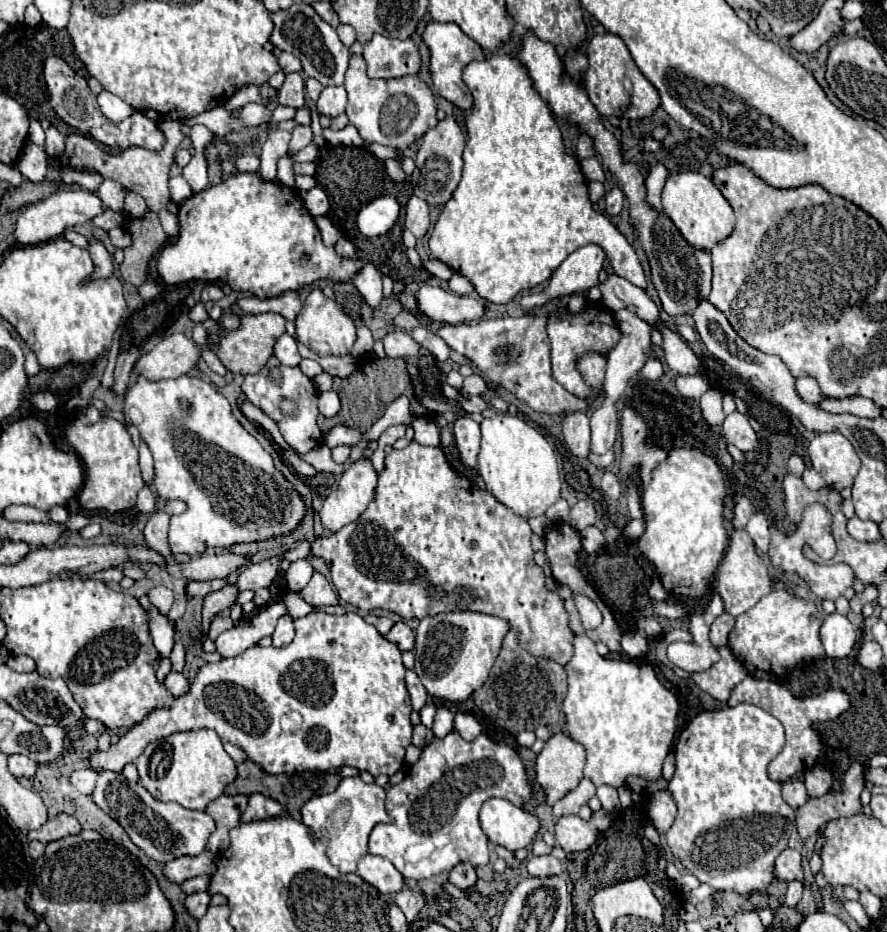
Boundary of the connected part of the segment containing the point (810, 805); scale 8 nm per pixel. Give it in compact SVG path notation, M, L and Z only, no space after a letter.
M853 762L847 774L843 774L841 794L825 794L823 798L809 798L805 806L797 810L797 830L801 838L817 836L817 832L831 820L843 816L861 814L861 792L865 788L863 766Z

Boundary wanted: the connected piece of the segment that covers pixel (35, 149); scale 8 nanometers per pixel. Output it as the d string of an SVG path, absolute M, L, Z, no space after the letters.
M27 142L17 158L15 164L25 178L31 182L43 182L47 178L47 164L45 164L45 150L33 142Z

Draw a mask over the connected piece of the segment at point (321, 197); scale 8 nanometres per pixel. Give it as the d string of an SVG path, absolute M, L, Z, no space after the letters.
M315 186L307 192L305 198L305 208L313 214L313 216L323 216L329 210L329 196L325 194L325 190L321 190L321 186Z

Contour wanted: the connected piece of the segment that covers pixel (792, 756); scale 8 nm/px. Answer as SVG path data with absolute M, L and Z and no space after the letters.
M747 676L747 680L743 680L733 692L731 692L731 698L729 698L729 706L737 706L741 702L747 702L747 704L755 704L759 708L763 708L765 712L773 714L777 720L781 720L781 724L785 726L785 734L787 734L787 744L783 748L783 752L771 760L769 768L767 768L767 774L771 780L777 780L777 782L785 782L789 780L795 772L805 772L809 768L813 768L821 756L823 756L823 744L819 740L819 736L813 732L811 728L811 720L807 718L805 714L805 708L803 708L803 700L795 698L783 684L777 684L777 682L759 682L755 680L753 676Z

